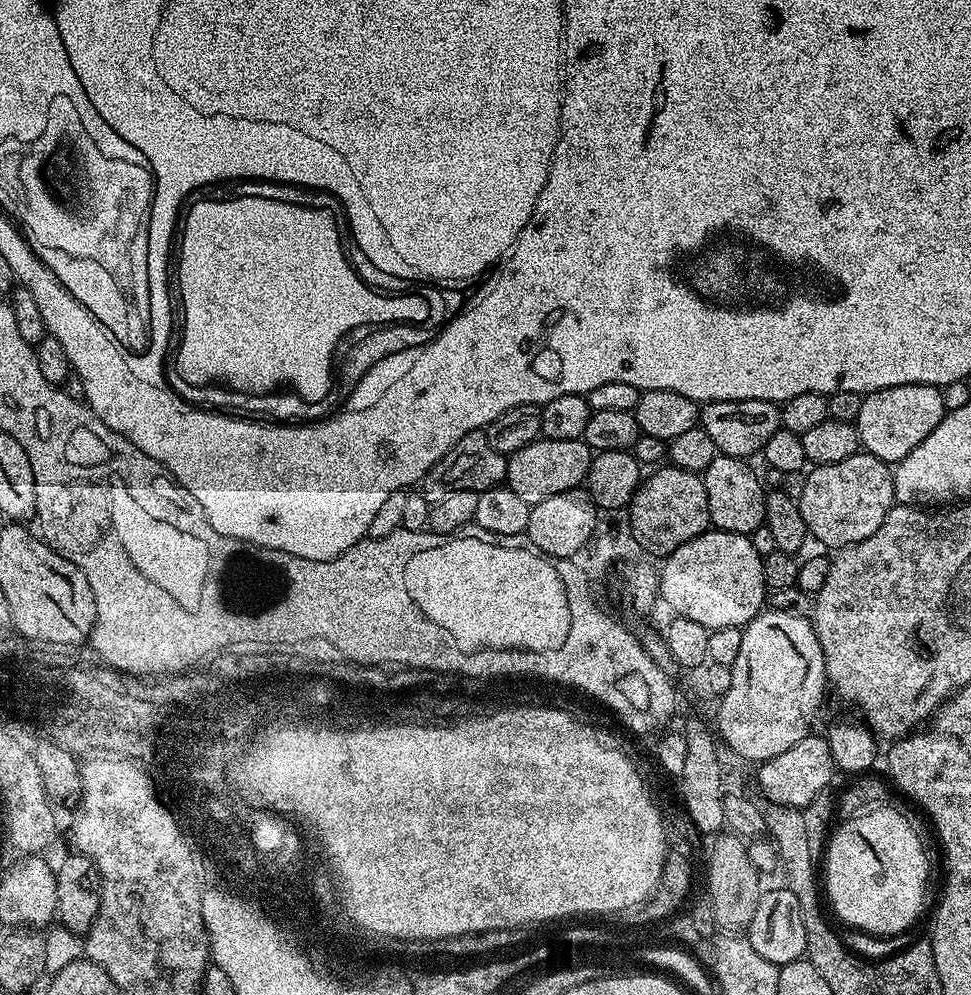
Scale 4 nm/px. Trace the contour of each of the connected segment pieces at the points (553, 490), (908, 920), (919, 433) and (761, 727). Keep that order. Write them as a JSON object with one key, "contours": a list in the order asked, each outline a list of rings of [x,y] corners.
{"contours":[[[[541,438],[530,442],[530,446],[522,446],[522,450],[507,457],[508,475],[506,486],[522,498],[527,504],[546,502],[546,498],[554,498],[554,494],[562,494],[571,488],[579,488],[587,481],[588,471],[592,465],[593,449],[578,440],[549,440]]],[[[892,806],[863,812],[861,816],[843,821],[839,826],[841,828],[837,827],[826,841],[828,861],[822,864],[822,880],[826,885],[827,903],[828,900],[832,903],[841,925],[871,932],[874,936],[908,932],[924,908],[924,891],[928,888],[928,852],[915,826],[902,813],[895,812]]],[[[934,384],[890,386],[886,390],[869,392],[864,396],[855,422],[860,447],[885,464],[895,466],[930,434],[930,430],[934,430],[934,426],[938,426],[938,422],[942,422],[945,411],[942,391]]],[[[762,610],[749,624],[744,625],[742,647],[738,649],[738,658],[734,658],[730,667],[730,690],[719,697],[720,713],[716,716],[716,724],[733,757],[741,756],[744,760],[756,760],[755,762],[778,758],[778,754],[790,750],[790,746],[809,735],[811,728],[808,727],[824,700],[828,675],[822,646],[808,616]]]]}

